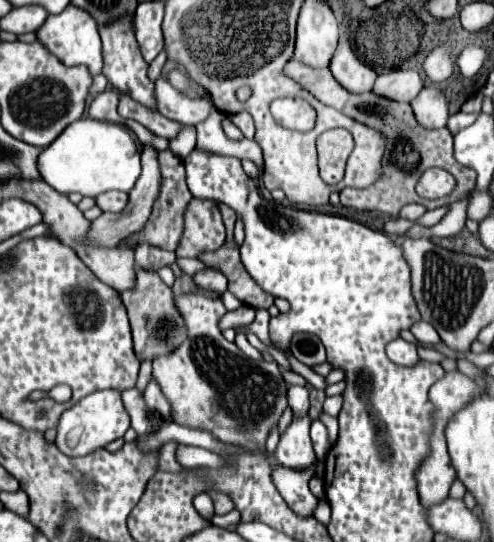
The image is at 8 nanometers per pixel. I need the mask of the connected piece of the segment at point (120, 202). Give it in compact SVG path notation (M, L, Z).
M109 190L103 192L95 198L95 204L103 210L103 212L121 212L127 204L127 194L125 192L117 192L117 190Z

